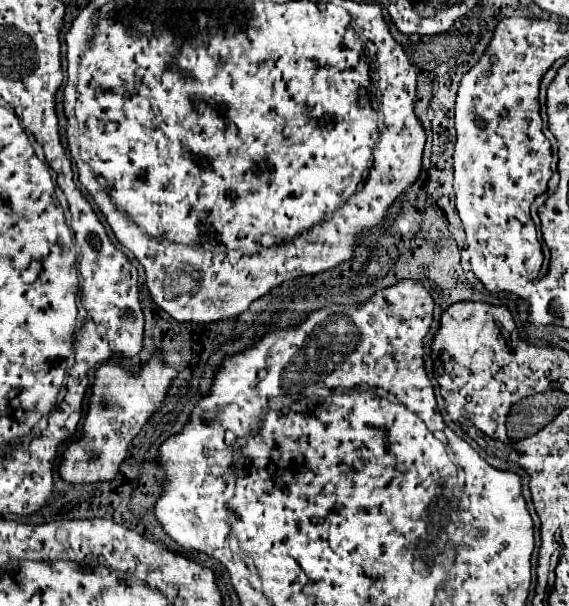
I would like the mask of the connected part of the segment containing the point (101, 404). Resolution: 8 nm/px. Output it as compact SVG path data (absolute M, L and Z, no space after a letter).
M153 356L149 364L141 368L139 374L127 374L119 366L111 364L101 366L95 372L95 384L89 398L89 412L83 422L83 436L65 450L65 462L59 470L61 476L73 484L111 480L111 476L117 476L127 446L137 436L147 418L161 406L161 400L175 376L177 372L173 368L163 366L159 356Z

